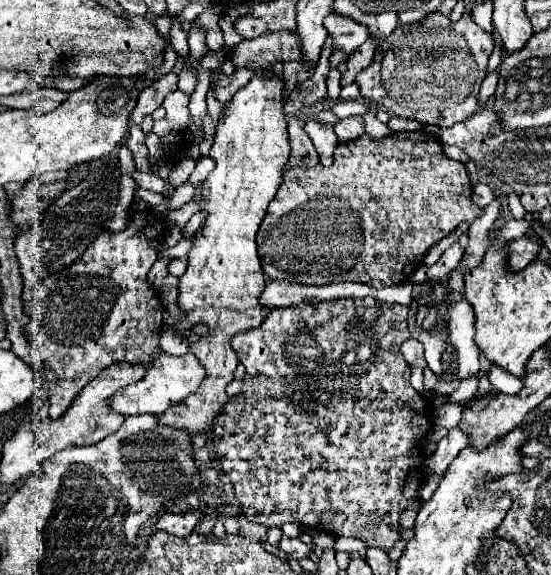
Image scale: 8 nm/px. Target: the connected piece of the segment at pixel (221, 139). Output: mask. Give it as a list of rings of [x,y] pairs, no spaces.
[[[256,73],[246,87],[242,87],[232,101],[226,105],[224,117],[220,119],[220,125],[216,127],[216,139],[210,149],[210,157],[216,161],[214,171],[206,177],[202,183],[202,197],[206,201],[204,209],[208,211],[208,217],[202,225],[202,231],[196,233],[194,245],[188,251],[188,269],[180,277],[180,297],[178,303],[186,311],[186,317],[176,325],[176,331],[184,333],[184,329],[192,329],[196,323],[206,323],[210,327],[210,335],[202,337],[198,343],[190,345],[190,351],[200,359],[200,363],[206,369],[206,377],[200,385],[200,389],[190,395],[186,401],[180,403],[180,407],[170,407],[160,421],[170,427],[184,427],[190,433],[194,431],[206,431],[212,427],[214,417],[220,413],[220,407],[228,401],[226,385],[232,381],[232,373],[238,365],[238,357],[234,349],[230,347],[230,339],[240,333],[248,331],[252,327],[258,327],[262,323],[262,307],[258,303],[258,295],[262,293],[266,285],[266,275],[262,271],[258,253],[256,253],[256,231],[266,215],[268,203],[274,199],[280,183],[282,183],[282,171],[290,155],[288,147],[288,133],[286,133],[286,119],[284,119],[284,107],[282,107],[282,89],[284,83],[280,77],[274,77],[266,81],[260,73]]]

